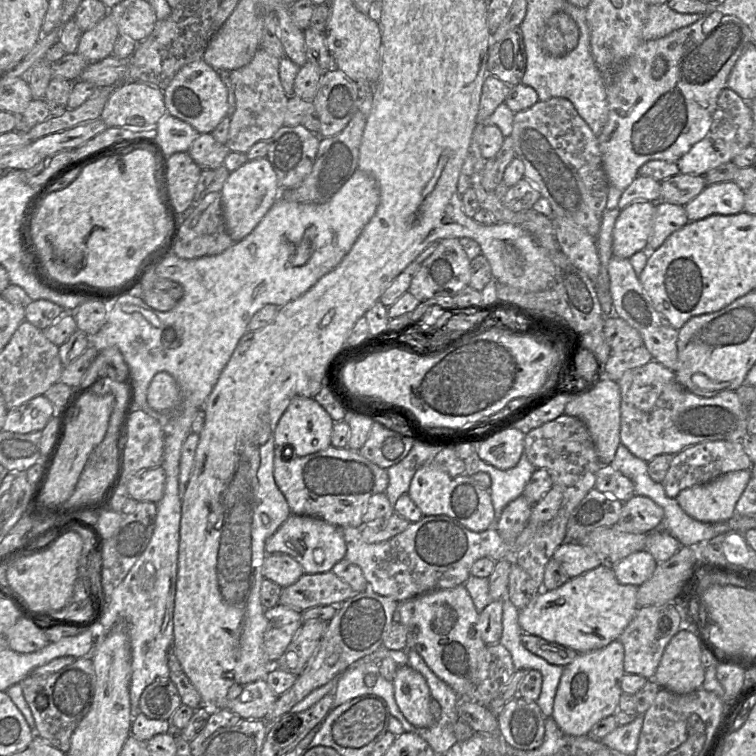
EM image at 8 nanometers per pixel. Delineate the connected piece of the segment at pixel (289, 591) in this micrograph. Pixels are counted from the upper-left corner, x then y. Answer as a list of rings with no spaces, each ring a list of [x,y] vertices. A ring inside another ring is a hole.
[[[331,571],[303,574],[294,584],[282,588],[279,604],[296,611],[316,606],[338,606],[356,593]]]

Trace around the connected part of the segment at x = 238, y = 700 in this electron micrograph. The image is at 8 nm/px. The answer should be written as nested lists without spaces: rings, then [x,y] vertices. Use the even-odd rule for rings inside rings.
[[[262,679],[244,685],[234,684],[228,692],[227,709],[241,719],[264,720],[278,696]]]

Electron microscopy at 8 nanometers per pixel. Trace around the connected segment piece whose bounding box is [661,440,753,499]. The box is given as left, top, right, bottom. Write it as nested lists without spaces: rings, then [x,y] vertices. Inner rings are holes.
[[[707,441],[687,447],[675,454],[661,483],[666,495],[675,499],[686,488],[706,484],[731,471],[751,469],[752,466],[753,462],[744,452],[741,442]]]

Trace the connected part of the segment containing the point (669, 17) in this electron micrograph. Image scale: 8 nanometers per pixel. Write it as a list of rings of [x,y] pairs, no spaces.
[[[667,3],[649,5],[646,23],[642,29],[642,40],[658,39],[671,32],[697,22],[704,14],[678,13]]]

